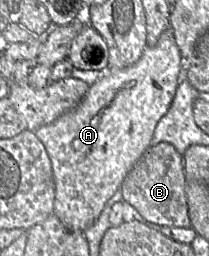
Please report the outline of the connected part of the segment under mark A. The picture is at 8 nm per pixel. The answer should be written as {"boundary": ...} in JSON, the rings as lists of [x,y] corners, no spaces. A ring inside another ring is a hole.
{"boundary":[[[169,27],[164,31],[157,44],[154,47],[146,47],[140,59],[134,64],[120,68],[117,70],[103,70],[105,74],[96,83],[90,86],[88,92],[85,94],[80,103],[73,109],[62,114],[53,122],[39,127],[35,134],[38,139],[43,143],[45,149],[49,155],[52,164],[53,177],[55,182],[55,199],[54,199],[54,211],[53,214],[59,218],[59,220],[73,231],[84,232],[89,228],[94,221],[98,218],[102,212],[106,202],[120,189],[123,181],[125,180],[128,173],[142,157],[142,155],[151,146],[151,141],[154,135],[154,131],[159,120],[169,110],[173,98],[176,93],[176,89],[180,80],[182,79],[184,72],[184,61],[182,59],[180,50],[176,44],[173,31]]]}

